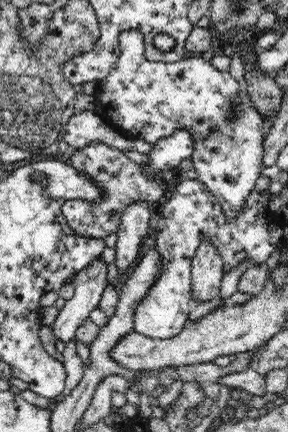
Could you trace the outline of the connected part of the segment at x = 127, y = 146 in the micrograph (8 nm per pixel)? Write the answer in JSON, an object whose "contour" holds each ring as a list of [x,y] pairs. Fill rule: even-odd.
{"contour":[[[97,111],[76,112],[65,127],[63,141],[78,149],[94,141],[101,141],[123,152],[135,150],[134,138],[110,125]]]}

